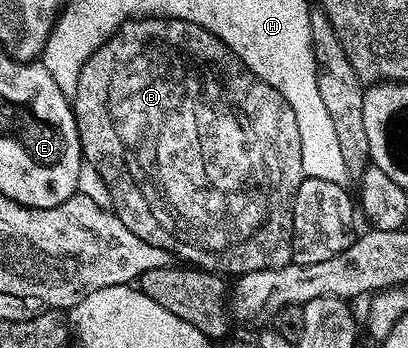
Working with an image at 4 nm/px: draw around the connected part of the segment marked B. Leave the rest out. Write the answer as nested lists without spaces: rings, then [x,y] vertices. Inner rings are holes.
[[[136,17],[124,21],[119,30],[100,49],[93,51],[93,55],[89,55],[89,59],[81,67],[79,78],[77,79],[77,87],[75,88],[75,95],[71,101],[71,110],[75,113],[75,122],[77,123],[77,135],[83,148],[84,162],[97,169],[97,175],[101,175],[101,179],[105,181],[105,187],[109,187],[111,209],[115,216],[121,219],[121,223],[125,223],[125,227],[129,227],[129,231],[133,231],[133,235],[137,235],[137,239],[145,239],[145,243],[151,243],[157,247],[161,247],[173,255],[178,254],[178,249],[182,245],[187,249],[200,249],[203,252],[204,262],[202,261],[202,264],[208,270],[220,275],[228,275],[227,273],[231,273],[230,275],[238,275],[248,273],[249,271],[269,271],[277,267],[290,265],[291,240],[293,239],[293,213],[287,213],[287,211],[293,211],[293,207],[285,207],[285,203],[279,203],[279,209],[277,209],[277,197],[275,197],[273,189],[269,189],[263,183],[251,181],[251,177],[247,181],[243,179],[235,187],[219,187],[209,177],[207,167],[205,167],[205,155],[203,155],[203,151],[217,151],[215,155],[219,155],[219,149],[203,149],[201,147],[201,137],[199,137],[199,127],[197,127],[197,111],[199,109],[207,109],[207,107],[227,107],[229,109],[227,113],[231,113],[233,119],[239,119],[239,125],[245,131],[245,135],[243,135],[245,141],[255,141],[261,147],[263,145],[271,147],[271,141],[275,139],[275,135],[277,137],[287,137],[287,143],[283,143],[283,147],[273,149],[273,151],[279,151],[279,155],[283,155],[283,161],[287,161],[287,165],[289,165],[289,167],[283,167],[283,169],[289,169],[291,171],[289,175],[293,177],[291,181],[281,181],[281,185],[283,185],[285,191],[301,187],[305,176],[301,167],[301,131],[297,131],[296,116],[293,115],[292,108],[287,103],[287,98],[279,92],[278,88],[261,80],[221,38],[213,35],[208,29],[201,27],[197,23],[189,23],[176,17]],[[213,97],[219,97],[217,99],[219,105],[207,105],[209,99],[213,99]],[[255,111],[261,111],[261,113],[267,111],[267,117],[253,115]],[[279,129],[287,131],[287,135],[279,135]]]

